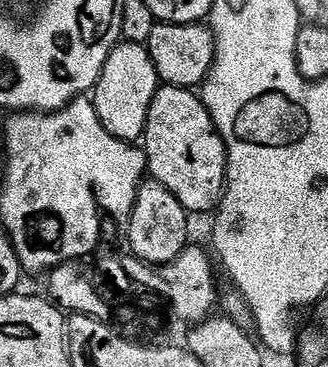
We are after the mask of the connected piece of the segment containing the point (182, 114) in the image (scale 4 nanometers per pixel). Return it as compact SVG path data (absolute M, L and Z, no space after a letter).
M158 86L155 97L151 101L151 109L147 113L143 150L152 182L166 187L175 197L175 201L183 205L185 211L194 216L201 215L204 211L216 212L221 197L225 193L227 149L223 137L217 132L215 121L211 121L211 113L201 101L200 94L194 93L188 87Z

